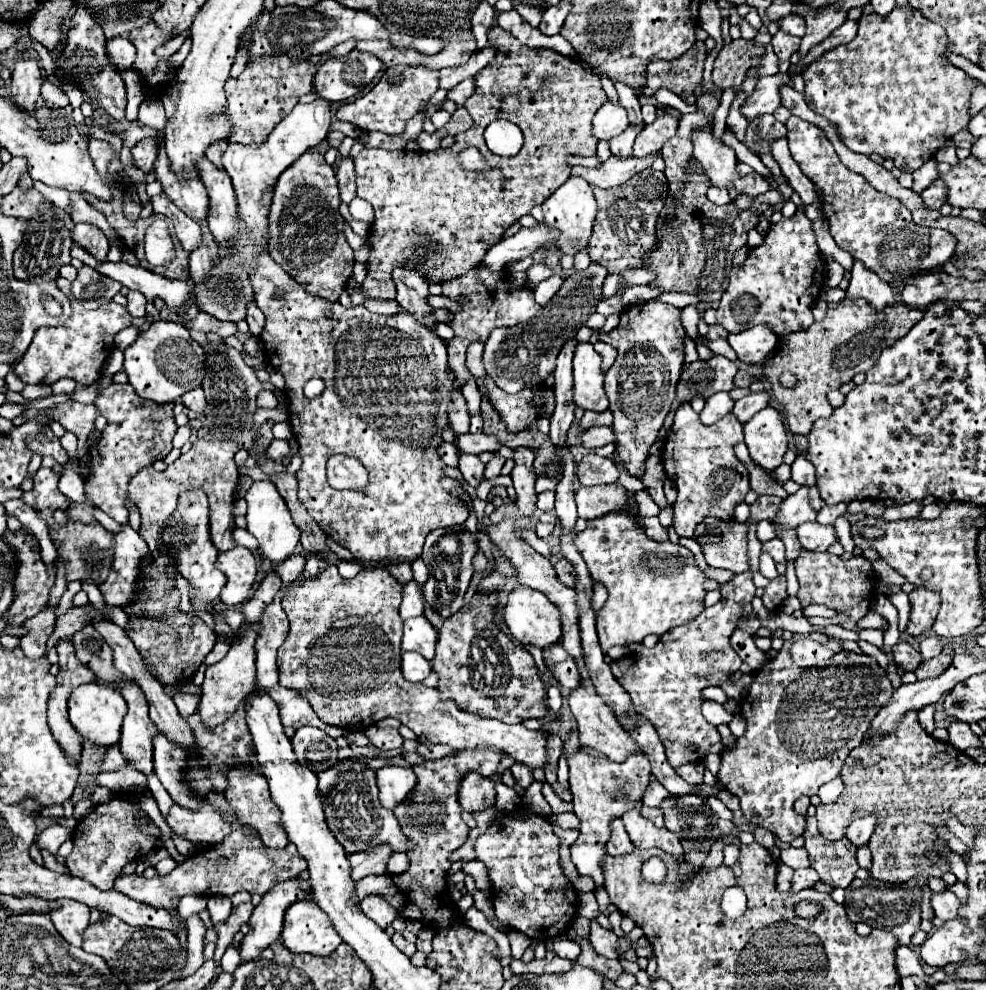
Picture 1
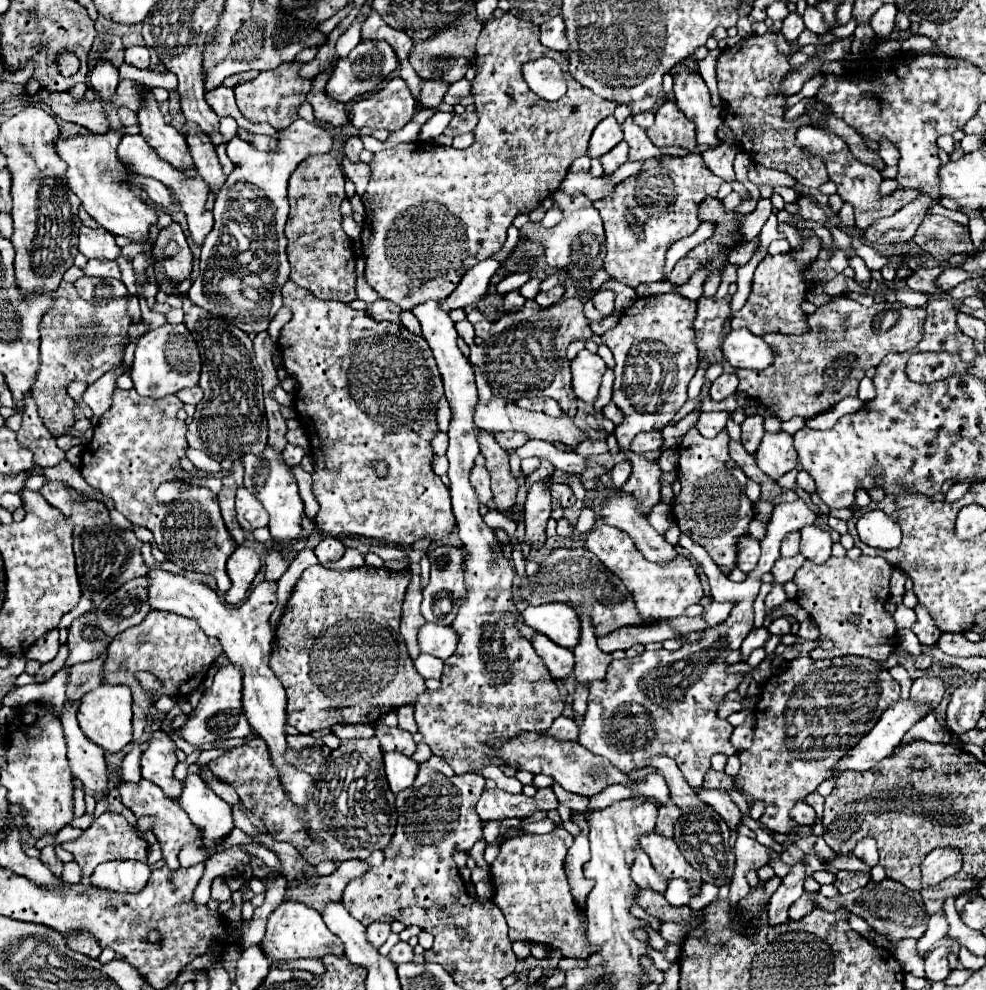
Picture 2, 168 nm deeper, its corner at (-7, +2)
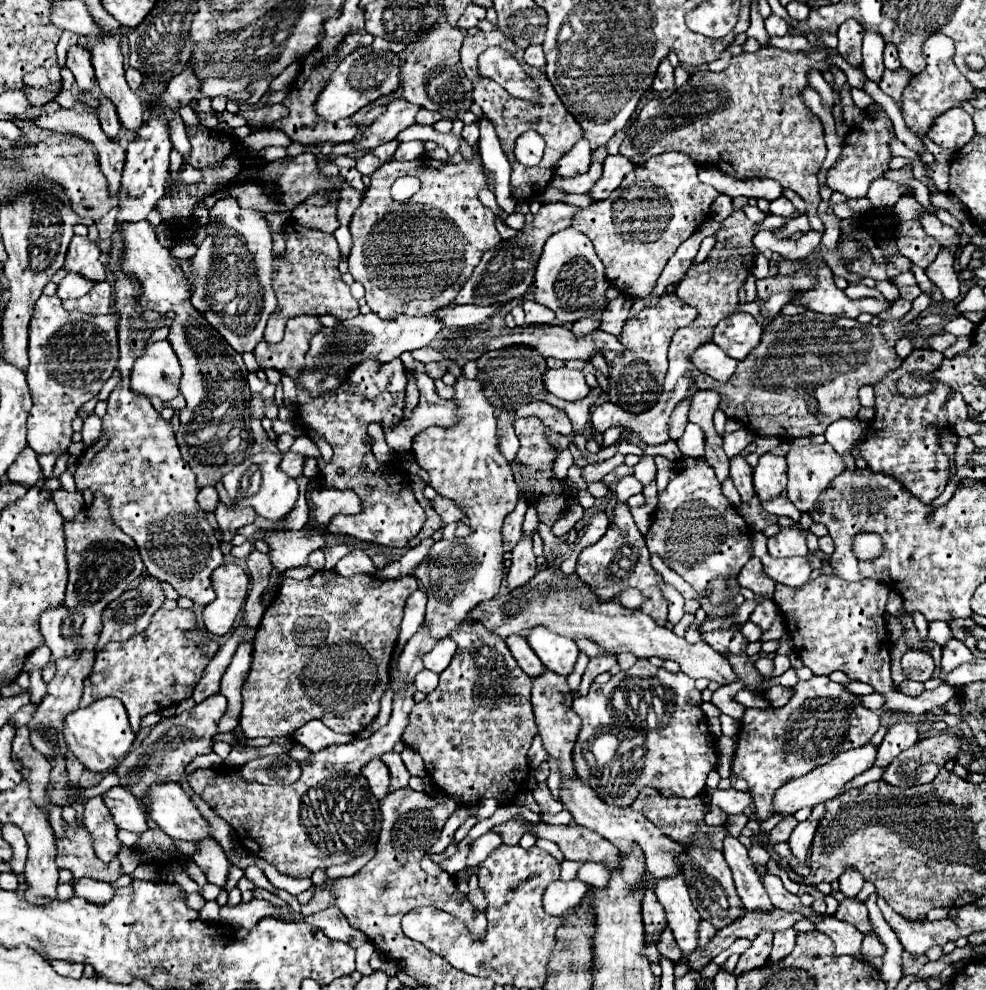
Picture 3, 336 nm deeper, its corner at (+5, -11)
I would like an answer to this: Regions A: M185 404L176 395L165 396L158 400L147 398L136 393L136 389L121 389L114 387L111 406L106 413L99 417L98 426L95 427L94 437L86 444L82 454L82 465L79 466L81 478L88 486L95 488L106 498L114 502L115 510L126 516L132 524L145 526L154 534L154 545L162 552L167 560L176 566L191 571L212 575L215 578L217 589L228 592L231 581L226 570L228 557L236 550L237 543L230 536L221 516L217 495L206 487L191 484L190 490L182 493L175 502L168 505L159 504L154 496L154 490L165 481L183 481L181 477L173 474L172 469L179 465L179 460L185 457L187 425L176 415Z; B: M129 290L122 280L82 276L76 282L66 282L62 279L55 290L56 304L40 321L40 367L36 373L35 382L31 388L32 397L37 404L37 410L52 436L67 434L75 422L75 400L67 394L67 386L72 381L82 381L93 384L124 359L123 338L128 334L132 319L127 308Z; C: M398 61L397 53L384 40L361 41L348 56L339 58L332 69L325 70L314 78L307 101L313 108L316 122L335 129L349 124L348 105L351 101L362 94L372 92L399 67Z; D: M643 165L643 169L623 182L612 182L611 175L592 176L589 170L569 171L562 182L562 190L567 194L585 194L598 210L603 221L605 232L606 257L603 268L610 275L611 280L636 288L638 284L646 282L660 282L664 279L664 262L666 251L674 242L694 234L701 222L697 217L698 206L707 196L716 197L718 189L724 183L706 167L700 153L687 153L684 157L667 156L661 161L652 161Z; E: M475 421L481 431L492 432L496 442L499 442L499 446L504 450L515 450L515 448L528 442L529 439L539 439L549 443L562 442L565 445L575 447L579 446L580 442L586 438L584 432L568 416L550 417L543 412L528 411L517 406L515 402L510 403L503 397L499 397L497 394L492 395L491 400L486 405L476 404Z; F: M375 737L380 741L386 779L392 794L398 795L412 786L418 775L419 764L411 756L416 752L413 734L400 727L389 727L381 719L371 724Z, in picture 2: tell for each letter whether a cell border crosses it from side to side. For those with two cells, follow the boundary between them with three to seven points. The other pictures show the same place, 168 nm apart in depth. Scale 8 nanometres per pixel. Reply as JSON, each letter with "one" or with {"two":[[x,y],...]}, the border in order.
{"A":"one","B":{"two":[[73,283],[75,290],[94,305],[104,304],[115,297],[126,297]]},"C":{"two":[[331,69],[324,86],[324,91],[333,99],[348,104]]},"D":{"two":[[617,183],[609,194],[599,197],[592,202]]},"E":{"two":[[492,432],[504,430],[520,431],[528,439]]},"F":{"two":[[384,752],[386,750],[394,750],[410,757]]}}

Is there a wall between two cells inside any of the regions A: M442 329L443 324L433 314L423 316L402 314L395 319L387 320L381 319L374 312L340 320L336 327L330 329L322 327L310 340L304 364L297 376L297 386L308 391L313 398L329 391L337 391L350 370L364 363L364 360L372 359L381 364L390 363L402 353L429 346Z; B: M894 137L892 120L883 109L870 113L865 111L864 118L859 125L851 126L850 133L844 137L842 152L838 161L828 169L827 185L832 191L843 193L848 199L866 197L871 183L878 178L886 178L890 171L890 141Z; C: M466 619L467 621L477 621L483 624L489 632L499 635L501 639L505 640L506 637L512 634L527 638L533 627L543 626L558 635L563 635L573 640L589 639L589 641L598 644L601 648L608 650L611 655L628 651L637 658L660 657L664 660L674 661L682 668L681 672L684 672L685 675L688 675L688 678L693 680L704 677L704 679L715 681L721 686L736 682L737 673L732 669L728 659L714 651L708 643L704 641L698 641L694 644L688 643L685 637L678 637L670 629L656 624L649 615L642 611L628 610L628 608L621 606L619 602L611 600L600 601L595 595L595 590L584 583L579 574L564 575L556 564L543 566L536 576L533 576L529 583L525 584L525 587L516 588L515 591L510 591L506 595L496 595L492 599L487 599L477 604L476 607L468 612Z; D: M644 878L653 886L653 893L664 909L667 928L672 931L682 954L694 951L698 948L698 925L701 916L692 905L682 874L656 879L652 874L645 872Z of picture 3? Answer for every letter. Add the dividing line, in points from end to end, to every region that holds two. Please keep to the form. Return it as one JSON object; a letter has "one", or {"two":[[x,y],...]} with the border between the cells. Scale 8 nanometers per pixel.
{"A":"one","B":"one","C":"one","D":"one"}

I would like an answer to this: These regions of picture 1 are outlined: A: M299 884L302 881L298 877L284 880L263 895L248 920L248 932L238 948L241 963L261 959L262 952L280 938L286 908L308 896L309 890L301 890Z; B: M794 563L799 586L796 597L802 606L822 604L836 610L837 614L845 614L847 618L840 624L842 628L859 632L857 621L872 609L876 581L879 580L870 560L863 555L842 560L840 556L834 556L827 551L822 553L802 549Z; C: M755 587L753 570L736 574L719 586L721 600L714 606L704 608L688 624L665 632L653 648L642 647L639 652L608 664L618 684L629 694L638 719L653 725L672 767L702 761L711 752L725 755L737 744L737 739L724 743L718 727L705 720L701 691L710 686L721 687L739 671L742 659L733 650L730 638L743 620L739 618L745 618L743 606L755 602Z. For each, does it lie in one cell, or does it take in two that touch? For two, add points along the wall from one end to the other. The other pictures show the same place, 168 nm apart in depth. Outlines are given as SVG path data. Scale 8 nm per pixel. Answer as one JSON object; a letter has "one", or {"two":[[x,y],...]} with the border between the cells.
{"A":"one","B":"one","C":"one"}

